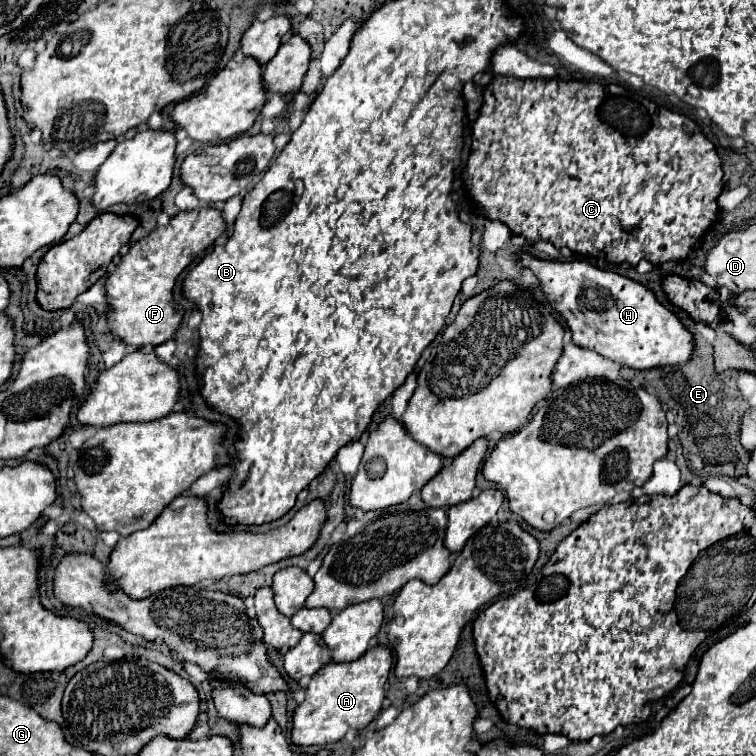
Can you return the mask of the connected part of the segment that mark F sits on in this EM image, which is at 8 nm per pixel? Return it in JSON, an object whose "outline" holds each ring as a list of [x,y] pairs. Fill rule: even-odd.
{"outline":[[[201,206],[191,212],[179,212],[169,224],[157,226],[149,236],[135,242],[123,256],[115,274],[107,278],[107,302],[113,312],[109,316],[109,328],[113,334],[127,344],[163,344],[175,338],[175,332],[183,320],[183,312],[175,310],[173,286],[179,274],[213,242],[225,232],[225,220],[221,210],[211,206]]]}

